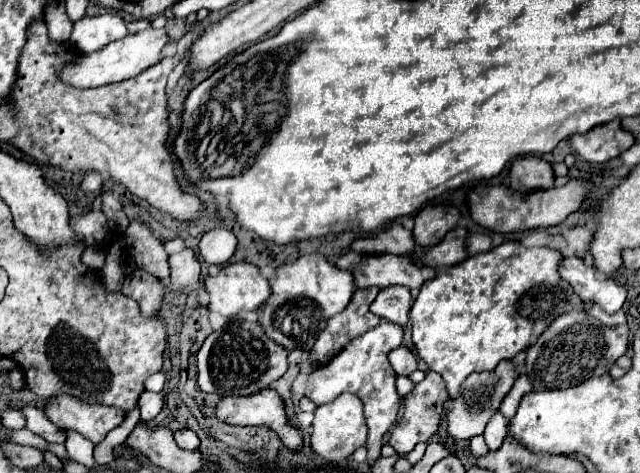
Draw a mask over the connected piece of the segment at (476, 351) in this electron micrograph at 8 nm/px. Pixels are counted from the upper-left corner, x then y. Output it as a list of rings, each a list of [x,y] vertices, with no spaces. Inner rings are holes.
[[[507,241],[487,253],[467,257],[465,261],[441,271],[435,279],[425,283],[413,301],[409,311],[413,323],[413,343],[419,357],[427,367],[443,377],[449,395],[459,393],[459,385],[473,371],[491,371],[501,359],[511,359],[519,351],[527,349],[531,341],[557,317],[563,313],[567,299],[565,291],[559,287],[557,263],[561,253],[549,247],[523,247],[517,241]]]

